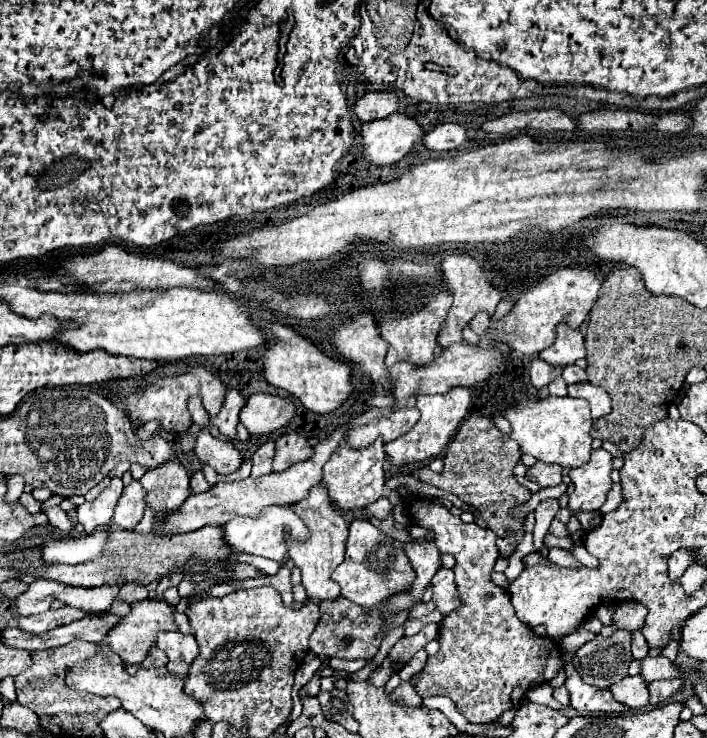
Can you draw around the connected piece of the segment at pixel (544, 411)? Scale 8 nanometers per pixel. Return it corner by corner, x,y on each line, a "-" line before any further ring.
544,397
544,399
518,399
502,407
504,417
512,425
512,439
518,441
520,451
544,463
558,463
562,467
580,467
590,459
590,431
592,417
584,399
574,397

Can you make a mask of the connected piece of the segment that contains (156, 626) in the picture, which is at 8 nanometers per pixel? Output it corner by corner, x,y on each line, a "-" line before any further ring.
144,599
144,601
136,601
132,605
132,611
122,617
106,635
106,643
112,647
112,651
116,655
120,655
120,659
130,665
130,663
142,663
148,649
156,645
156,631
172,631
176,629
174,617
172,617
174,609
160,601
160,599

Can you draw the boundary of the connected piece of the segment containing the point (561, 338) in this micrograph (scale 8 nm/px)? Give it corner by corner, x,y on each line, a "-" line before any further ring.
558,323
554,345
546,347
540,357
550,365
572,365
576,359
586,357
584,335
580,329
572,329
568,323

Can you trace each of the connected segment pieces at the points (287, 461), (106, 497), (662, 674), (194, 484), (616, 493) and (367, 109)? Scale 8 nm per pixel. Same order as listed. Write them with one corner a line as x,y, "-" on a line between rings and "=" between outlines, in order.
294,429
290,433
284,433
282,437
276,439
276,455
274,455
274,471
284,471
300,461
308,461
312,457
314,449
310,445
310,439
=
116,477
108,483
108,487
98,495
98,499
94,501
86,501
78,506
78,521
84,525
86,533
92,533
94,529
98,529
100,525
108,525
112,515
114,515
114,507
122,495
122,479
=
644,657
640,661
640,677
644,681
656,681
656,679
672,679
672,677
682,677
680,667
674,667
666,657
=
196,471
196,473
190,477
190,489
196,491
196,493
202,493
202,491
208,491
208,489
210,489
210,485
208,485
208,481
204,479
202,471
=
614,483
612,489
610,489
610,493
608,493
608,499
606,499
606,503
600,507
600,511
602,511
602,513
608,513
608,511
616,509
620,503
622,503
622,485
620,485
620,483
=
394,91
366,93
364,97
360,97
356,101
354,111
362,123
374,121
374,119
384,119
398,111
398,95

